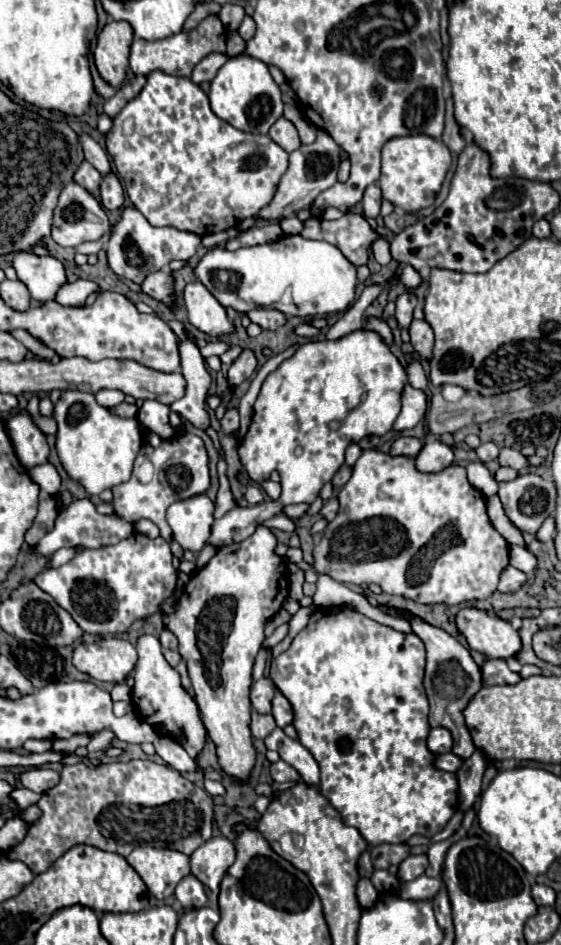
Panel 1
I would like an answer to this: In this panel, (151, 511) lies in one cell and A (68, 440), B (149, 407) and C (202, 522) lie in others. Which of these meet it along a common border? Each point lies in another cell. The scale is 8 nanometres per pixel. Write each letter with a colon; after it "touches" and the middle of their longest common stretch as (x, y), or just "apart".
A: touches (124, 482)
B: touches (171, 437)
C: touches (171, 504)

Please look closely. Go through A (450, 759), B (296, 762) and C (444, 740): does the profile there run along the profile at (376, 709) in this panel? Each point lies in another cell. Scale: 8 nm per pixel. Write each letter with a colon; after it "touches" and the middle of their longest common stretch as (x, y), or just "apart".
A: touches (441, 769)
B: touches (314, 758)
C: touches (426, 742)

